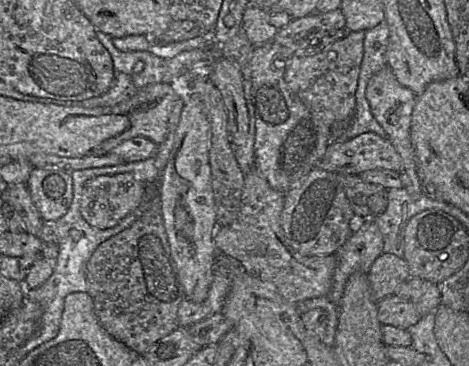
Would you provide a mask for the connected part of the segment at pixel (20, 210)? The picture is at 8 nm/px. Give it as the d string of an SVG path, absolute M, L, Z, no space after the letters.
M26 183L8 186L8 201L21 217L26 233L39 237L43 220L31 199Z

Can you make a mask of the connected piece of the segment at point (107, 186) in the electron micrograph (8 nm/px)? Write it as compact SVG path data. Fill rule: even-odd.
M130 172L94 177L84 184L80 201L81 215L89 225L95 228L112 228L139 207L144 189L143 183Z

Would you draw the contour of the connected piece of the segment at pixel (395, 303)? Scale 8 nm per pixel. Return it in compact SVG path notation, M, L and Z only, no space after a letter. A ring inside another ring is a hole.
M395 294L377 302L377 316L382 325L405 330L418 323L421 318L411 301L403 301Z

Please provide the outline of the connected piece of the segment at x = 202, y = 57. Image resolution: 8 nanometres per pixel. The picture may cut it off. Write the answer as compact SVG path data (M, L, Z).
M98 30L96 35L101 44L110 53L115 72L122 72L129 75L137 90L154 83L177 83L181 74L193 68L207 67L217 58L217 47L215 44L212 49L195 49L182 52L173 58L163 58L155 55L149 50L127 52L120 51L113 45L113 40L109 35Z

